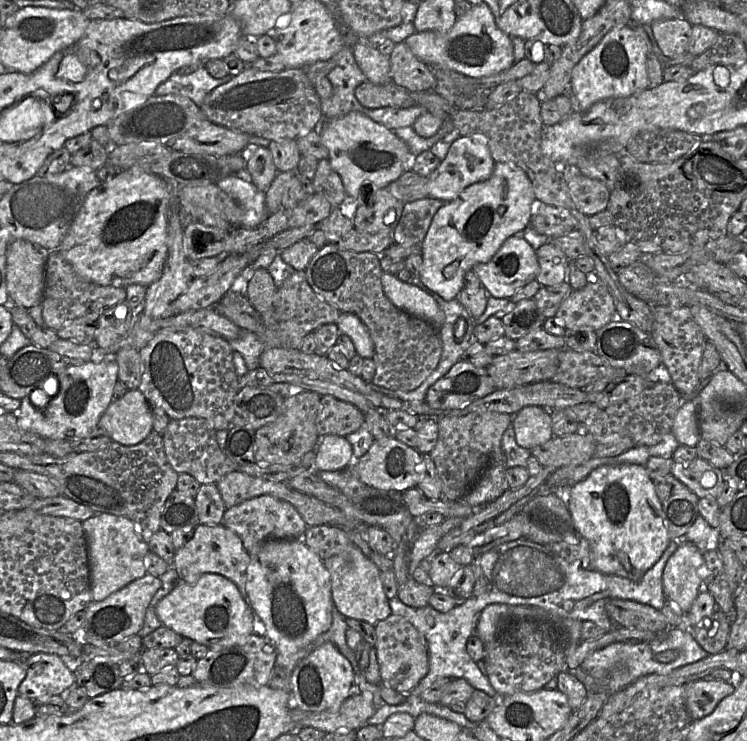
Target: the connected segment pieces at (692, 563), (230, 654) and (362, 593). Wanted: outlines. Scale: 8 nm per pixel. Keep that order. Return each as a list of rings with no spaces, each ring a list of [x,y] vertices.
[[[686,540],[668,559],[663,575],[663,592],[686,614],[704,587],[705,561],[697,546]]]
[[[252,634],[244,642],[232,647],[208,647],[204,658],[197,661],[193,677],[200,685],[218,687],[268,685],[278,652],[265,636]]]
[[[354,546],[341,554],[324,559],[324,566],[330,574],[334,607],[345,617],[375,625],[392,614],[377,565]]]

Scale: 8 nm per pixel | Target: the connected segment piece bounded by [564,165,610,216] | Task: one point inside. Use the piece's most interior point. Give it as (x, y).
(590, 196)

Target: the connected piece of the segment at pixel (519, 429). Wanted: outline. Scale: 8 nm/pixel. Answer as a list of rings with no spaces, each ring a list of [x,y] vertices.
[[[543,407],[523,408],[513,416],[511,425],[518,445],[530,450],[554,437],[550,410]]]

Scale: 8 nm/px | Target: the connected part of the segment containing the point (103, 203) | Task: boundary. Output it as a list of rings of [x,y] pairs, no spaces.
[[[129,168],[127,170],[121,170],[116,176],[114,176],[108,182],[102,183],[99,187],[89,192],[75,216],[72,224],[62,240],[59,248],[57,249],[64,259],[71,264],[74,271],[84,280],[102,285],[102,286],[114,286],[126,288],[131,284],[140,284],[148,287],[153,282],[157,281],[162,274],[164,264],[168,255],[168,244],[167,244],[167,228],[168,228],[168,215],[169,205],[176,197],[176,188],[166,181],[165,179],[156,176],[154,174],[147,173],[140,168]]]

